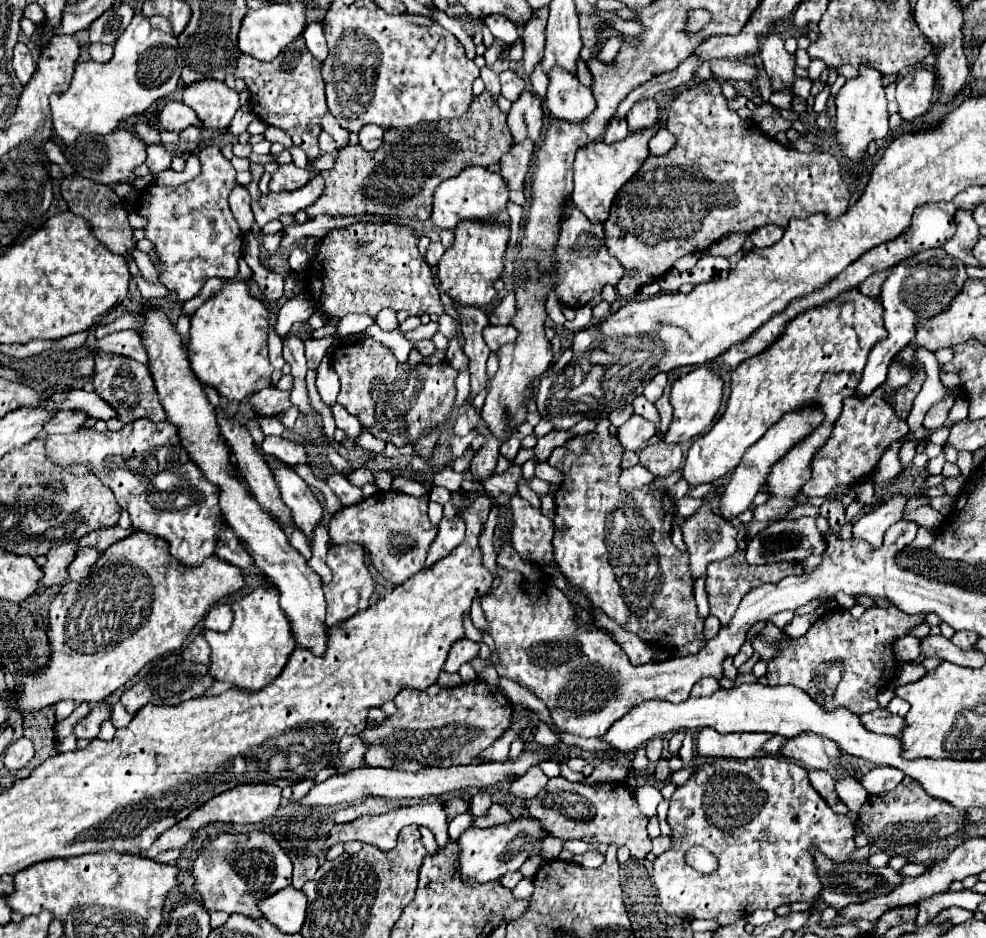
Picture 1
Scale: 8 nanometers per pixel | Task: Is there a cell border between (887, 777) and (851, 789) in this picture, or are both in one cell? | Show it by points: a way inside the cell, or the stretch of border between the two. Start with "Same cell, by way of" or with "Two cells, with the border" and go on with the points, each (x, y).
Two cells, with the border (860, 778), (862, 786), (864, 786), (864, 788), (868, 791), (869, 795)

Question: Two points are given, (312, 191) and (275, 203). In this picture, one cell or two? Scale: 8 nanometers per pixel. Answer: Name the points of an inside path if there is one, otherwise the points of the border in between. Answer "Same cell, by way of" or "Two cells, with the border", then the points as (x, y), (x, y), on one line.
Same cell, by way of (293, 201)

